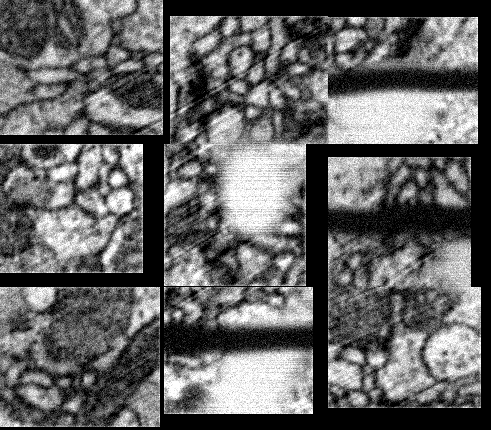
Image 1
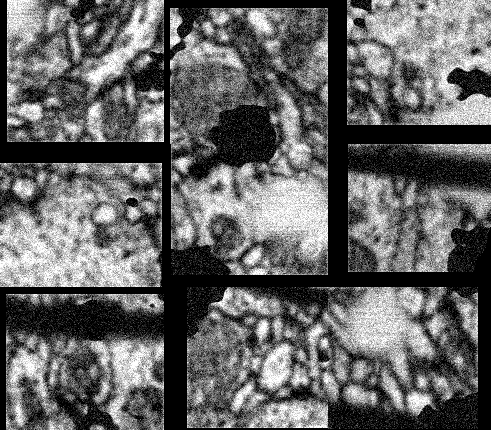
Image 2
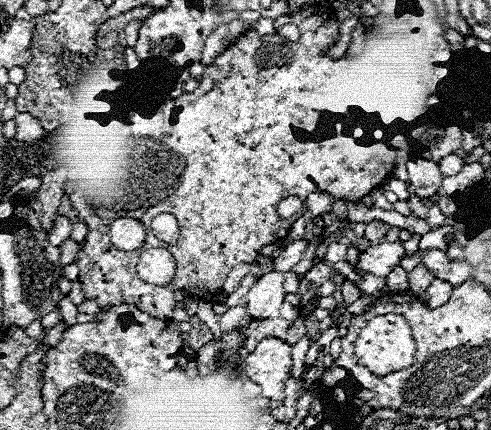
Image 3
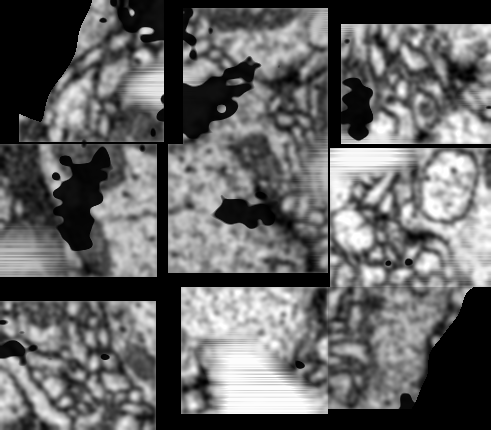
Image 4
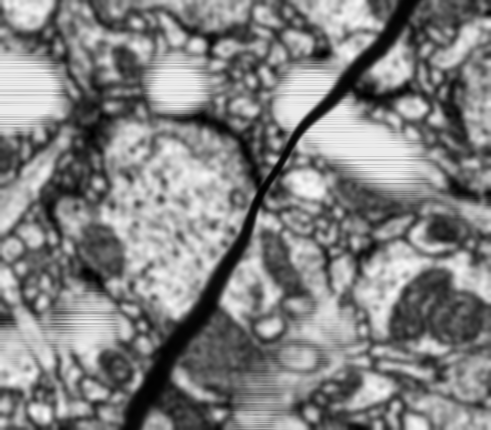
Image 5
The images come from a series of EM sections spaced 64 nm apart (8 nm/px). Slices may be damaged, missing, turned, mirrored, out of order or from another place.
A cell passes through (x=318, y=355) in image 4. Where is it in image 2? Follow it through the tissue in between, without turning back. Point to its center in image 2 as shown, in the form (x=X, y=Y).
(x=412, y=299)

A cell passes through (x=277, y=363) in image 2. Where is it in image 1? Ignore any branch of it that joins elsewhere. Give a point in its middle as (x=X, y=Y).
(x=338, y=372)

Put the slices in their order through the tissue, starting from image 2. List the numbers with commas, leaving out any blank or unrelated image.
2, 3, 1, 5, 4

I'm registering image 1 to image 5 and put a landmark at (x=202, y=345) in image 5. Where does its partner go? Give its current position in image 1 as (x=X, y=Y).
(x=100, y=313)

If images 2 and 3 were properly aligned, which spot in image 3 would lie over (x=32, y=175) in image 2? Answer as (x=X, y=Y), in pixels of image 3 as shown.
(x=371, y=18)

